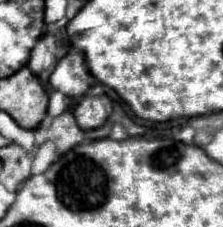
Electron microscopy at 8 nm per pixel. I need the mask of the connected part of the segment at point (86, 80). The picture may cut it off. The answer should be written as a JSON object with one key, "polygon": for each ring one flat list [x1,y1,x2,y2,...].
{"polygon":[[72,49,64,59,60,59,50,75,50,85,66,97,82,97,92,85,92,75,84,63,84,55]]}

